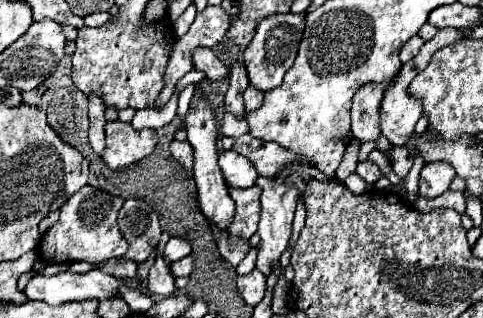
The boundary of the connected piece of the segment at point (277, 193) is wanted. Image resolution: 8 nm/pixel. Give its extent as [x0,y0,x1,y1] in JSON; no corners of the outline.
[256,178,298,274]

